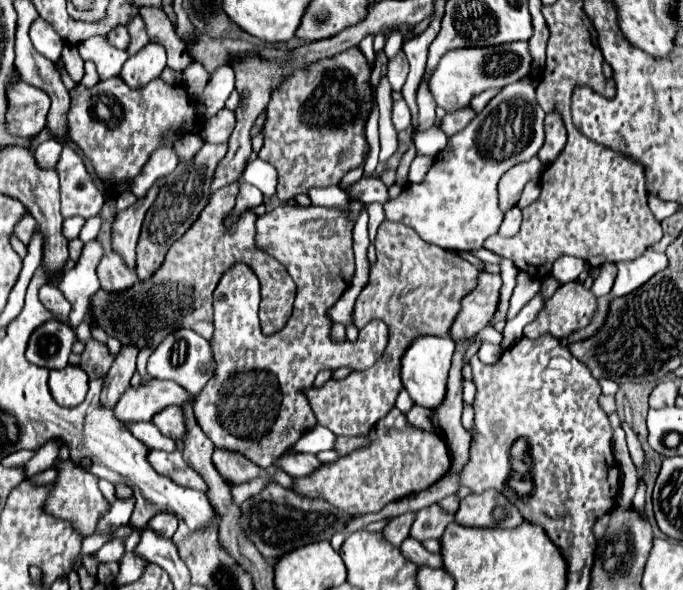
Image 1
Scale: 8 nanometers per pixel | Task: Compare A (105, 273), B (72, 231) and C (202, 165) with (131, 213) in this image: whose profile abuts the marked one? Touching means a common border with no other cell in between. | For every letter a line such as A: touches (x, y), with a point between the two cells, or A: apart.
A: touches (124, 260)
B: apart
C: touches (141, 227)

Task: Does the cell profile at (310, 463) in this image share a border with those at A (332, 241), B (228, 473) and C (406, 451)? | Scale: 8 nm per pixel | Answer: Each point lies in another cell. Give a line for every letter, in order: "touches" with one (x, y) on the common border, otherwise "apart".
A: touches (280, 456)
B: apart
C: touches (311, 473)

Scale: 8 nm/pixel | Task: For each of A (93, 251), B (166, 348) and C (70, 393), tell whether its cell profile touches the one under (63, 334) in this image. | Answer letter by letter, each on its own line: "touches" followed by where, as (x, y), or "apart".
A: touches (69, 326)
B: apart
C: touches (59, 368)

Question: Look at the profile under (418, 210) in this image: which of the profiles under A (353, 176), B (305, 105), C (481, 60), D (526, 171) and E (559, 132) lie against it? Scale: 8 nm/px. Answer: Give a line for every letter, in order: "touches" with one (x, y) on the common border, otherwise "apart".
A: apart
B: apart
C: touches (514, 82)
D: touches (500, 178)
E: touches (543, 134)

